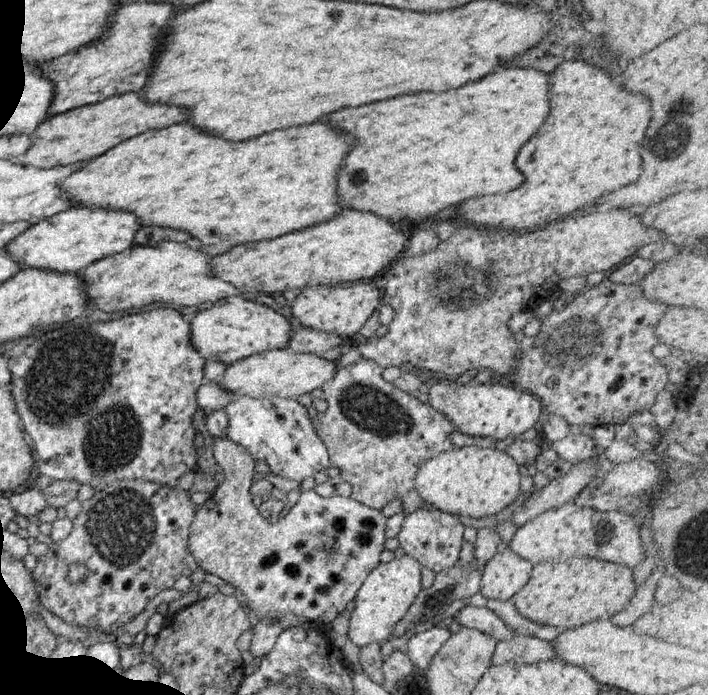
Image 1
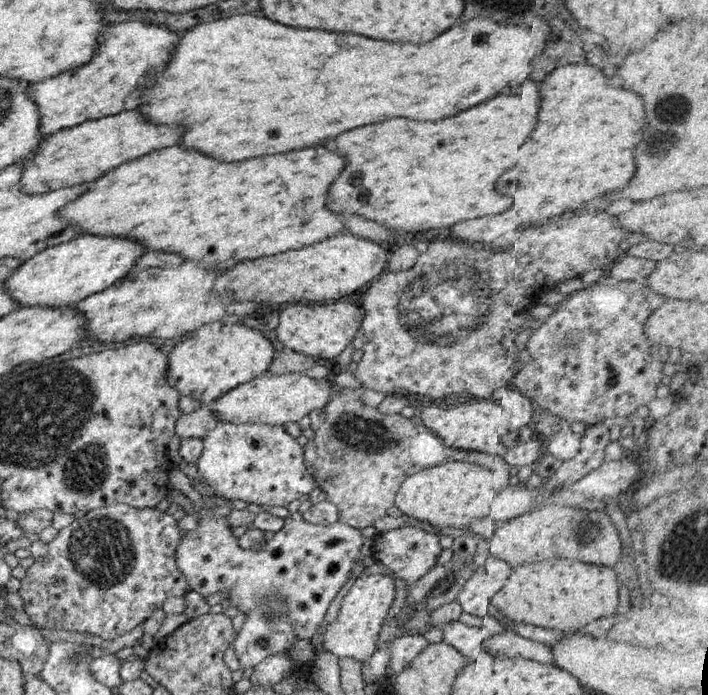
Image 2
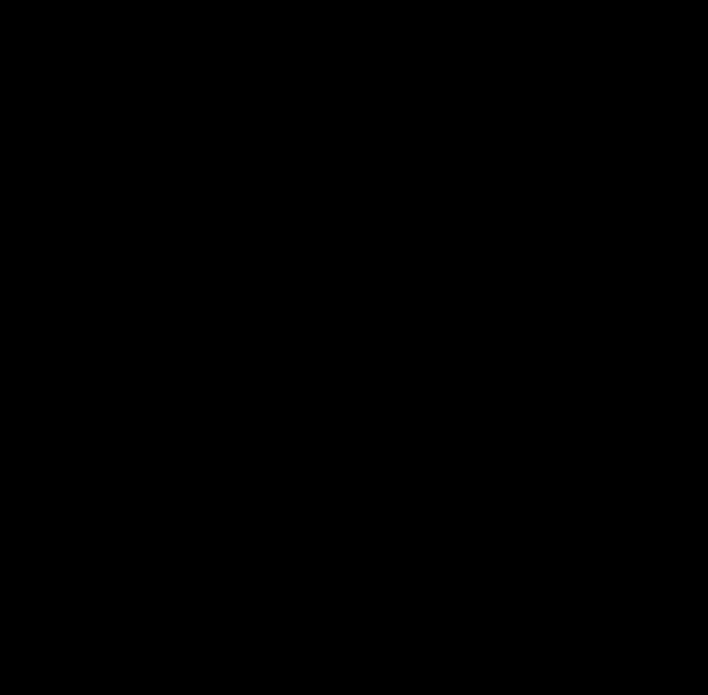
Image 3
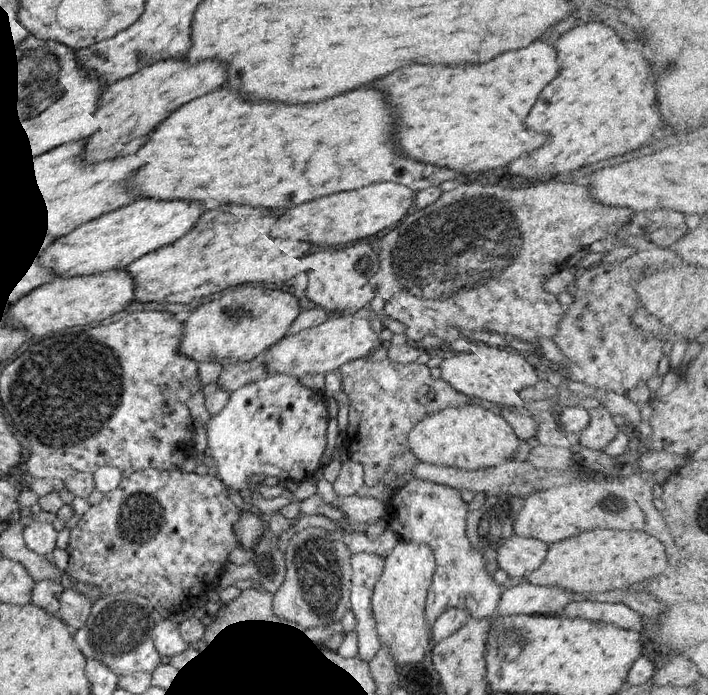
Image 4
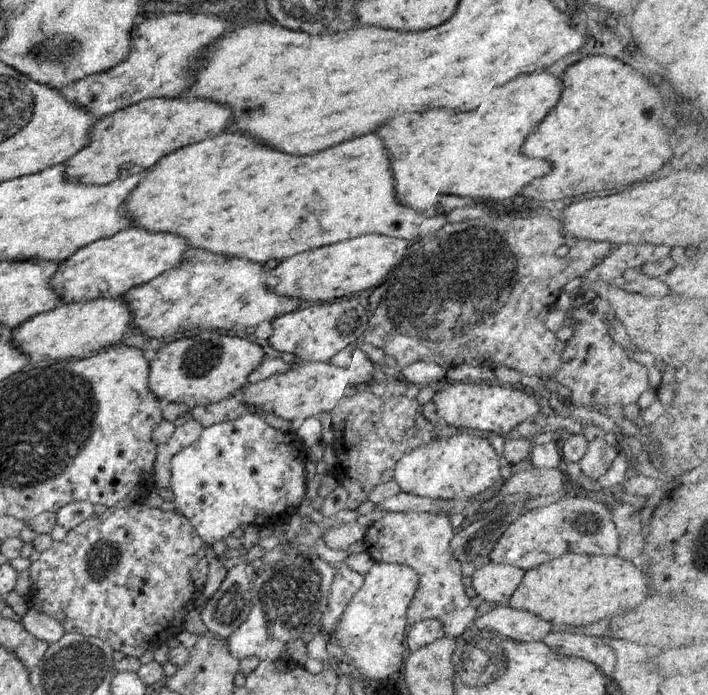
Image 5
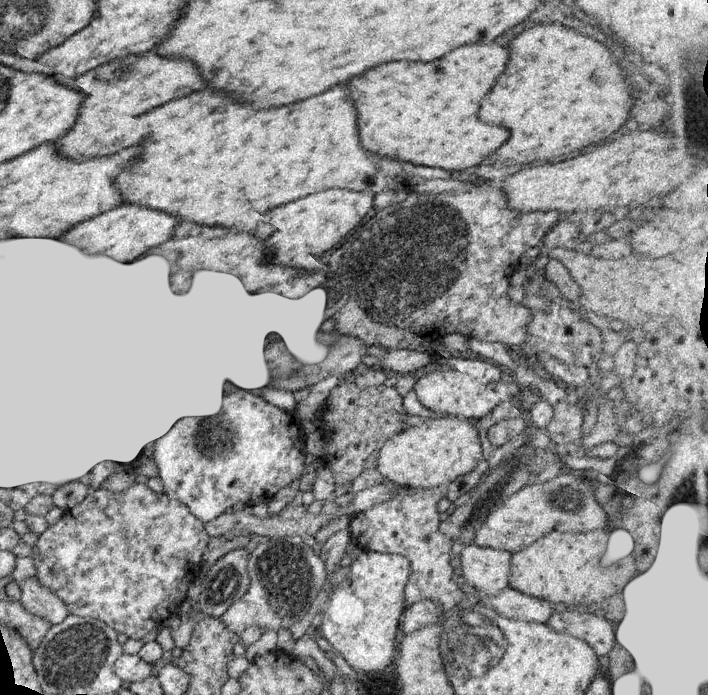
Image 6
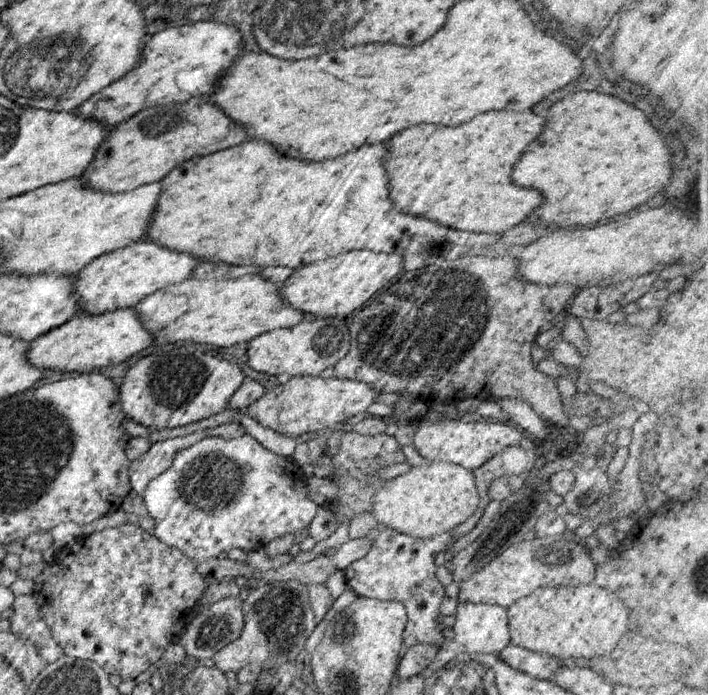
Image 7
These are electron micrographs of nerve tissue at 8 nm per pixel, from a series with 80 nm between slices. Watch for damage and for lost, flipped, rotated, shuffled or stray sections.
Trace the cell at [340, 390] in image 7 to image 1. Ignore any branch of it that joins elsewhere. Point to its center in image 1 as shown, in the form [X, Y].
[281, 374]

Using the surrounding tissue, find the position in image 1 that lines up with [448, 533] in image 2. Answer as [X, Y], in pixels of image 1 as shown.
[465, 519]

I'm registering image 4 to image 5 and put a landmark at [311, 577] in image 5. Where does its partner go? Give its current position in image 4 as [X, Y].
[336, 556]

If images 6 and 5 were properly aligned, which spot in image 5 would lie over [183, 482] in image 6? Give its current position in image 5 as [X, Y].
[191, 503]

